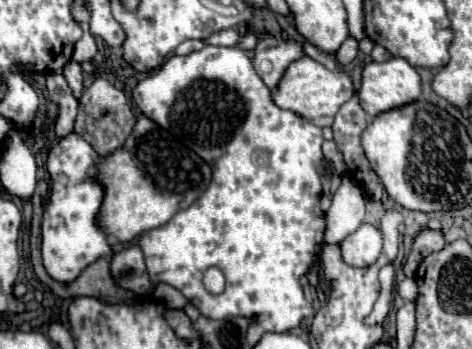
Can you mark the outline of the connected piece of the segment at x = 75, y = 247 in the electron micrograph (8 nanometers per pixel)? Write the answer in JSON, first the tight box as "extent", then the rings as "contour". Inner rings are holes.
{"extent":[42,132,112,282],"contour":[[[74,132],[60,138],[50,150],[46,166],[52,180],[52,198],[42,218],[42,260],[46,272],[56,282],[72,282],[80,276],[82,268],[100,256],[112,256],[106,234],[96,224],[96,214],[102,204],[102,186],[92,178],[92,174],[98,160],[100,156],[90,148],[90,144]]]}

